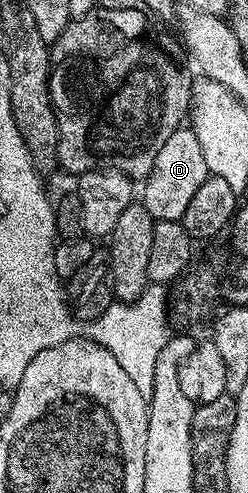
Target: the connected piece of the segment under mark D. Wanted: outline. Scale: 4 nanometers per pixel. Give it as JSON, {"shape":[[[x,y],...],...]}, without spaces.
{"shape":[[[183,125],[172,133],[172,137],[168,137],[168,141],[164,141],[160,153],[156,153],[150,174],[140,187],[140,202],[156,221],[180,221],[192,197],[196,197],[196,189],[200,189],[200,185],[204,185],[210,176],[196,133],[191,126]]]}

